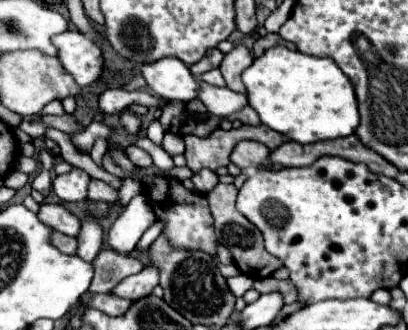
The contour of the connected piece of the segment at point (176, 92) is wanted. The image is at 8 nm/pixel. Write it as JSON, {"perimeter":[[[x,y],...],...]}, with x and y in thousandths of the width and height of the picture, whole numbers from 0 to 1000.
{"perimeter":[[[402,173],[377,191],[353,191],[343,203],[348,233],[358,239],[363,264],[407,306],[441,300],[471,306],[485,282],[485,252],[466,209],[426,173]]]}

